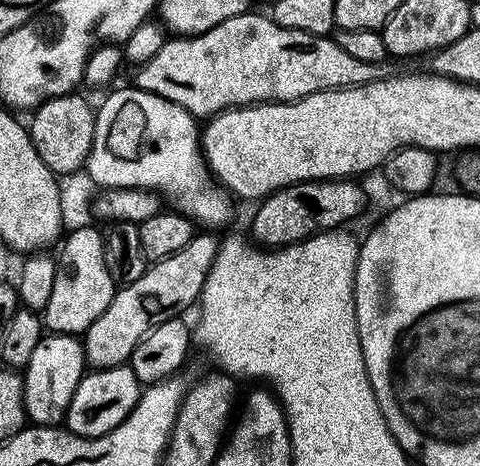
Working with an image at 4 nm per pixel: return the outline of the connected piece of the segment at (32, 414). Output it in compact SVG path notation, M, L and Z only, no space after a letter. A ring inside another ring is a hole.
M47 332L40 343L36 343L32 359L28 359L24 370L22 382L27 418L34 425L61 426L68 403L72 403L72 395L76 395L76 387L87 372L85 344L73 333Z

